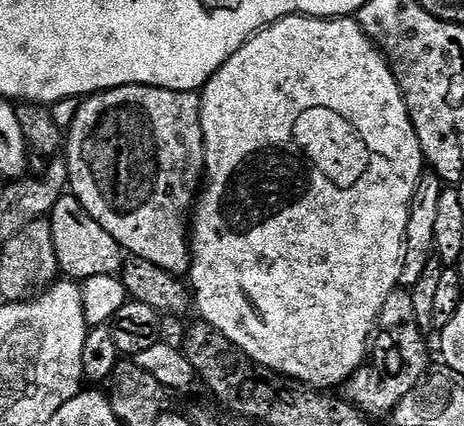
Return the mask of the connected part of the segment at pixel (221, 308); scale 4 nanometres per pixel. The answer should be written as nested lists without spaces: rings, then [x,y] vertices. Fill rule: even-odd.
[[[284,17],[252,34],[204,84],[200,93],[200,114],[206,180],[190,217],[190,293],[194,298],[194,309],[200,312],[203,320],[222,331],[230,343],[250,355],[257,365],[265,365],[271,372],[320,391],[331,390],[331,385],[343,386],[365,364],[370,353],[368,336],[372,333],[372,324],[379,319],[380,308],[387,303],[388,296],[400,285],[408,211],[412,207],[412,196],[416,194],[416,184],[426,171],[424,153],[392,69],[383,53],[364,34],[359,20],[352,17]]]

